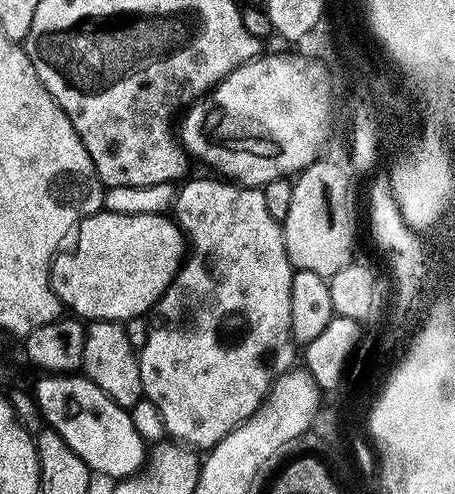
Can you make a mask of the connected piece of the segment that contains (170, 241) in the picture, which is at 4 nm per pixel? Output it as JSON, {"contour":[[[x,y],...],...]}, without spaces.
{"contour":[[[105,210],[86,217],[76,229],[76,235],[73,237],[74,249],[71,252],[67,250],[59,251],[54,258],[54,263],[50,265],[50,285],[54,287],[54,293],[58,299],[62,301],[67,309],[70,308],[75,317],[81,318],[83,321],[91,320],[117,320],[125,322],[134,316],[146,316],[153,309],[154,305],[168,290],[168,286],[176,278],[176,274],[182,269],[182,261],[188,255],[188,241],[186,235],[178,226],[178,221],[169,215],[161,212],[153,212],[152,214],[120,214],[119,212],[107,212]]]}

